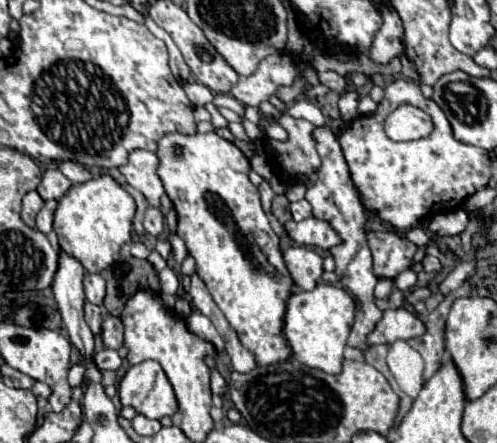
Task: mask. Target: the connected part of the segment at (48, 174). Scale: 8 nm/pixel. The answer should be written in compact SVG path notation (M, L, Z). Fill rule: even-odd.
M48 169L42 175L42 183L38 185L38 195L48 201L48 199L60 199L68 189L70 189L70 181L58 171L58 169Z

